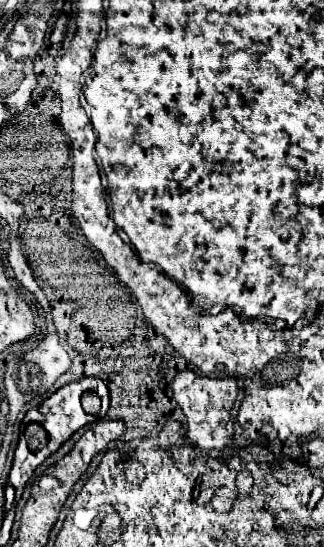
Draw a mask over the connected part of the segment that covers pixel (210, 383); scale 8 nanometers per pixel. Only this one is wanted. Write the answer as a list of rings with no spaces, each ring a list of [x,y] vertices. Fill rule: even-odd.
[[[193,370],[179,372],[171,384],[177,404],[187,416],[187,438],[205,454],[211,448],[223,448],[233,436],[233,422],[229,410],[237,398],[237,382],[233,378],[207,378],[197,376]]]

